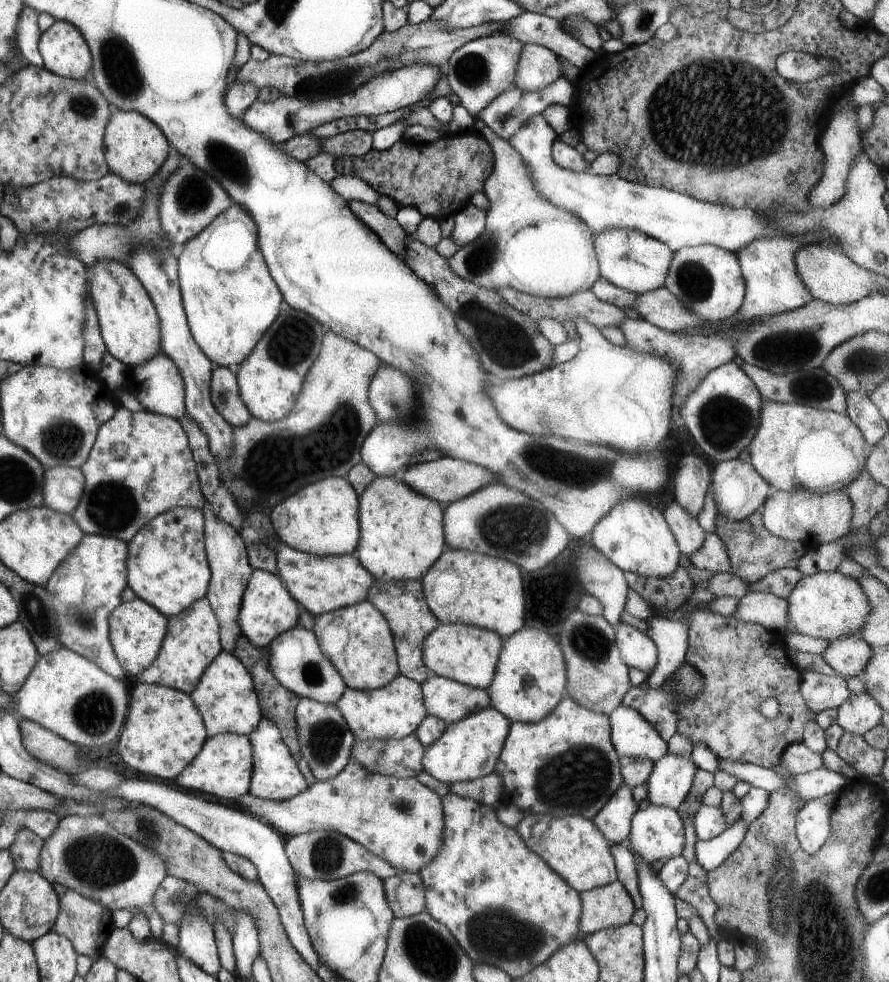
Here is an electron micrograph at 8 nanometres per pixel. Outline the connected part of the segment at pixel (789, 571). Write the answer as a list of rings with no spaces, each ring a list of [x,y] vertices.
[[[783,567],[767,573],[754,583],[749,582],[749,590],[770,593],[786,599],[802,578],[804,575],[797,568]]]

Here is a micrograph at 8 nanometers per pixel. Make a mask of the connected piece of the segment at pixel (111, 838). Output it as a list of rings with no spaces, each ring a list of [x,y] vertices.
[[[74,814],[61,817],[56,830],[43,841],[40,850],[40,868],[38,874],[44,876],[50,884],[67,886],[70,890],[78,892],[84,898],[90,898],[110,912],[113,910],[139,908],[146,913],[152,938],[162,939],[164,922],[153,906],[153,897],[160,883],[168,876],[166,864],[160,856],[156,856],[148,846],[136,842],[130,836],[124,836],[112,827],[107,820],[97,814],[90,816],[78,816]]]

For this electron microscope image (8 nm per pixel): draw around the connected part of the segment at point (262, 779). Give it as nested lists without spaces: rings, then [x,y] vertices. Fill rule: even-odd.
[[[263,716],[257,728],[249,734],[249,741],[252,743],[252,754],[254,754],[254,770],[249,788],[252,796],[278,802],[278,800],[288,800],[308,788],[308,782],[304,780],[298,763],[286,746],[280,728],[272,720]]]

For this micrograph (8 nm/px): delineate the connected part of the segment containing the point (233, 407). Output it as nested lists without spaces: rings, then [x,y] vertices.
[[[216,365],[210,383],[210,398],[216,412],[233,428],[248,424],[252,418],[242,400],[236,375],[230,368]]]

